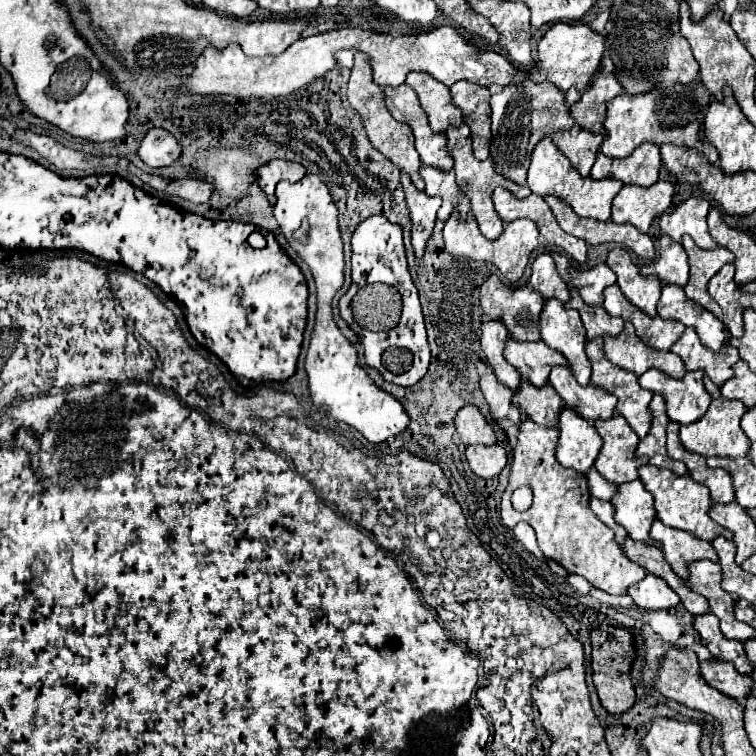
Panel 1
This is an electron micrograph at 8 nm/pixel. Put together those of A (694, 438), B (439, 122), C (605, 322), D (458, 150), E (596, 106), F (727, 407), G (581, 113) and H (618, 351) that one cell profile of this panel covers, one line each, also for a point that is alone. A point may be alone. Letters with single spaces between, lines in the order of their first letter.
A F
B
C
D
E G
H

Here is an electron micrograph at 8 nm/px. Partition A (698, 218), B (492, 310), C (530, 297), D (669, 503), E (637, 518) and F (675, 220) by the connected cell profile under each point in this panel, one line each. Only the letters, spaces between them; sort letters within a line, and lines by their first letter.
A F
B C
D
E

